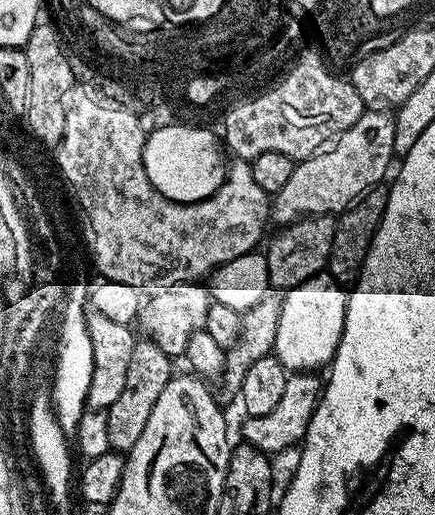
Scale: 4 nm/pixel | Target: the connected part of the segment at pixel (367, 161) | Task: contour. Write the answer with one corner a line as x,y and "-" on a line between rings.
365,109
352,126
342,131
331,145
293,165
290,180
286,180
286,188
275,194
271,203
271,221
287,224
313,214
339,215
340,211
351,206
361,194
383,183
384,173
394,161
395,127
393,115
387,109

